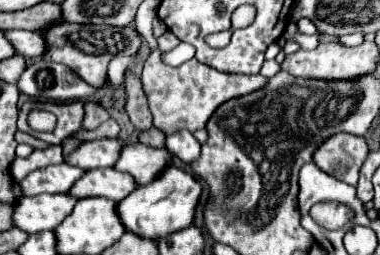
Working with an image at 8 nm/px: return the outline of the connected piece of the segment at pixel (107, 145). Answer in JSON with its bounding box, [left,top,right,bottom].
[63,138,123,170]

